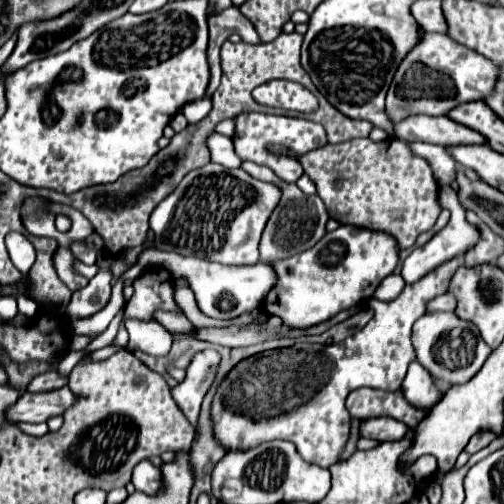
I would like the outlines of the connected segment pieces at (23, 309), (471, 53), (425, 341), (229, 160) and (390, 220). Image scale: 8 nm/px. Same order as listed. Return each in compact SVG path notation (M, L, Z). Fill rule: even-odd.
M19 293L16 295L16 301L18 310L21 314L24 314L26 318L30 319L39 312L39 305L29 297L27 297L24 293Z
M424 34L420 44L402 60L394 74L386 96L386 114L394 124L412 114L448 114L460 104L484 100L492 94L498 74L500 70L496 70L492 60L476 54L476 50L468 50L468 46L452 42L448 34Z
M430 312L424 314L414 324L412 344L416 350L418 362L432 374L432 378L440 382L452 384L466 384L476 372L482 368L486 358L490 356L490 346L482 340L480 332L472 322L460 320L452 312ZM428 320L428 322L426 322Z
M212 134L212 138L208 138L208 148L210 148L212 160L226 166L226 168L238 168L242 162L234 152L232 138L228 138L228 136Z
M358 138L340 144L328 142L320 150L300 156L300 162L316 184L330 218L340 224L384 230L398 240L402 250L414 246L416 236L428 232L442 212L432 168L404 140L372 142L370 138Z

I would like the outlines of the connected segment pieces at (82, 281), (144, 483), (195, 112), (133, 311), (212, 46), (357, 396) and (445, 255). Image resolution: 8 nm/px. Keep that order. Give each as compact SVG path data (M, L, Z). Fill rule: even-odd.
M59 247L54 254L53 264L60 280L62 280L72 292L88 284L88 278L80 276L80 274L76 274L76 272L72 270L72 252L70 248Z
M144 460L134 468L132 484L138 492L144 492L144 494L156 494L164 488L160 468L156 468L150 460Z
M202 98L202 100L188 102L182 112L184 112L184 116L186 116L186 120L188 120L190 124L196 124L196 122L204 120L204 118L210 114L210 110L212 110L210 98Z
M162 266L146 268L146 270L134 280L132 286L134 286L134 294L132 294L132 298L130 298L130 300L126 302L126 306L124 306L124 320L128 320L128 318L132 318L132 320L144 320L144 322L156 320L154 314L156 314L158 310L182 314L180 306L178 306L176 300L174 300L174 278L172 278L172 274L170 274L166 268L162 268Z
M232 6L218 13L218 19L208 21L209 41L207 47L208 62L210 62L210 86L208 86L208 96L214 94L214 90L219 87L222 78L220 64L220 48L228 37L232 34L240 34L242 42L250 44L260 44L258 34L254 26L240 12L239 8Z
M358 388L350 392L346 398L346 408L352 418L368 420L378 416L388 416L408 424L410 428L416 428L418 422L428 414L424 410L412 408L404 400L402 392L384 392L374 388Z
M444 198L444 208L448 208L448 210L452 212L448 224L446 224L440 232L436 232L424 246L418 246L418 248L402 262L402 272L400 272L400 274L402 274L402 278L404 278L408 284L418 282L418 278L424 278L426 274L430 274L432 270L436 270L436 268L442 266L444 262L456 258L456 256L466 254L466 252L468 252L472 246L476 246L478 240L480 240L480 230L466 220L466 210L460 208L458 202L450 202L450 200L446 202L446 198Z

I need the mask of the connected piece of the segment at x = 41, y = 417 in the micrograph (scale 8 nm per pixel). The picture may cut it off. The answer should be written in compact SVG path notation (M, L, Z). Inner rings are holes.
M68 386L46 392L24 392L18 402L8 408L6 416L12 422L48 422L54 416L62 416L74 402L78 402L78 396Z

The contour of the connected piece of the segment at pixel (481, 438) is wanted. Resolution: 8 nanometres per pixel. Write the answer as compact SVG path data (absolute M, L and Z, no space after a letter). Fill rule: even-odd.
M480 432L480 434L476 434L476 436L470 438L470 442L466 444L464 452L468 452L468 454L472 456L472 454L476 454L478 450L486 448L494 438L496 438L496 434L492 434L492 432Z

